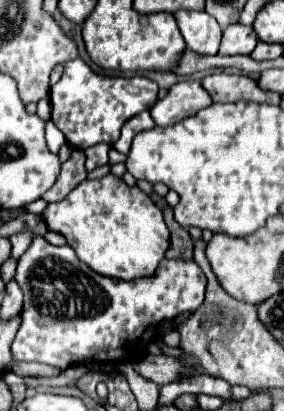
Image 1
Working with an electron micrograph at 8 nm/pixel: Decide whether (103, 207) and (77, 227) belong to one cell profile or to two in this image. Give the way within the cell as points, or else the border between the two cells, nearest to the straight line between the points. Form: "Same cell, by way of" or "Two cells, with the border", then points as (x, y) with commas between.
Same cell, by way of (84, 211)

